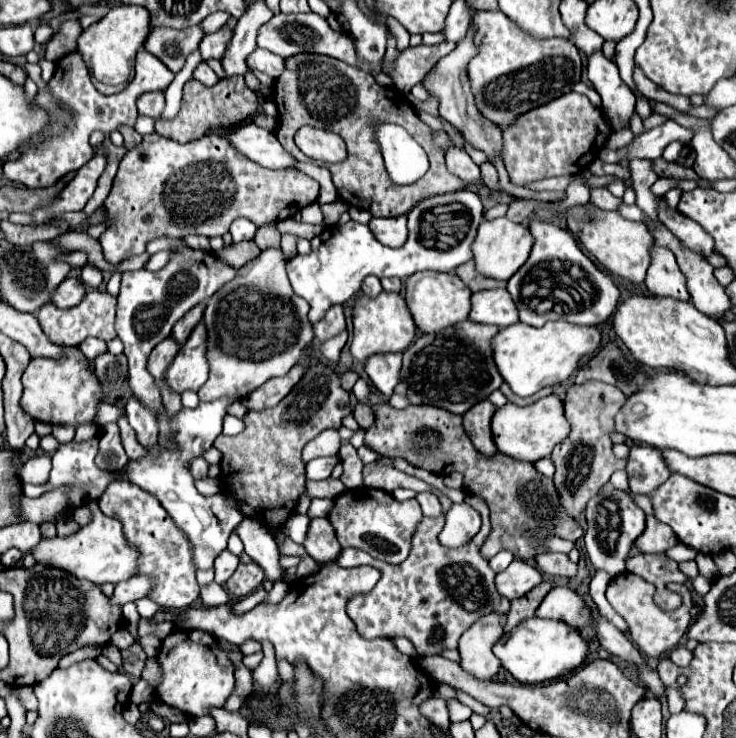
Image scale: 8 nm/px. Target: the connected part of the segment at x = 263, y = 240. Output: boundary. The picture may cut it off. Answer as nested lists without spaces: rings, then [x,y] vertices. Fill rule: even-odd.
[[[263,224],[255,234],[255,244],[261,250],[271,248],[271,246],[279,246],[279,240],[281,240],[281,234],[279,234],[275,224]]]

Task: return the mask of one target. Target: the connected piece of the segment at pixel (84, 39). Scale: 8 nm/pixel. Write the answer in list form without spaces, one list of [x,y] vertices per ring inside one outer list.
[[[117,4],[103,16],[99,22],[91,24],[79,36],[77,50],[81,52],[87,68],[90,70],[91,80],[95,88],[104,95],[121,92],[123,84],[129,80],[131,68],[135,64],[137,50],[145,44],[145,38],[151,32],[151,16],[141,6]]]

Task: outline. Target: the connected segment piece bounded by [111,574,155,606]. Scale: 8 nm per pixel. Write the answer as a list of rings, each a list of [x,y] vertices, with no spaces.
[[[133,576],[125,582],[119,582],[115,586],[115,592],[111,596],[111,602],[117,604],[117,606],[123,606],[125,602],[135,602],[139,598],[145,598],[149,594],[149,590],[153,588],[153,580],[151,578],[145,578],[145,576]]]

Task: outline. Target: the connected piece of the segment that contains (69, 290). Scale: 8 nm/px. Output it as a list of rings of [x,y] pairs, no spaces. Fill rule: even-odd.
[[[65,278],[65,282],[61,282],[51,300],[59,308],[73,308],[83,300],[83,296],[85,296],[85,286],[81,284],[81,280]]]

